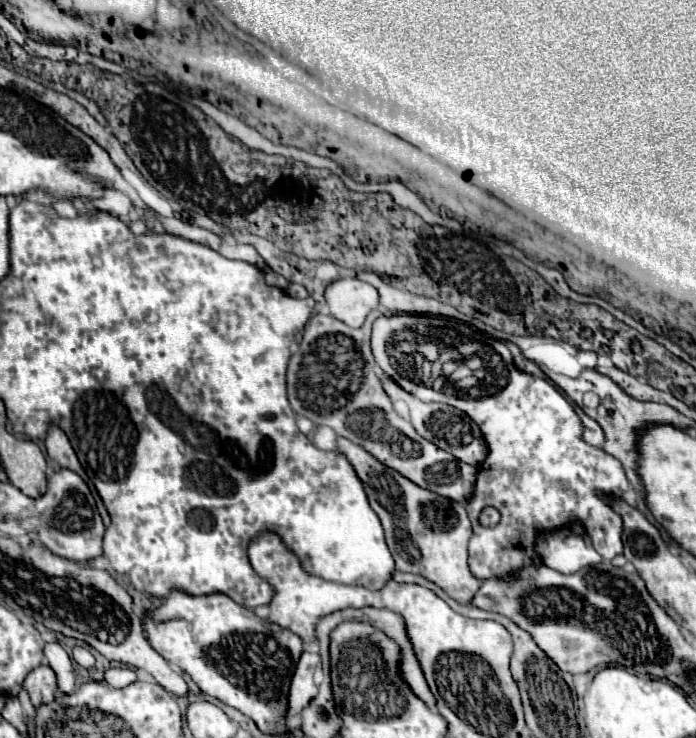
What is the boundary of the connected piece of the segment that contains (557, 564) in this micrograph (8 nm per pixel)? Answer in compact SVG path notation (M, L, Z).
M578 532L540 534L536 538L536 552L540 560L562 574L574 574L584 566L602 562L602 556L592 548L588 538Z

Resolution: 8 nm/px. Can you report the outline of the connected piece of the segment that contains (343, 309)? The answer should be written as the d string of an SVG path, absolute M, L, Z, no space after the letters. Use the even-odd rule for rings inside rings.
M340 278L332 282L324 298L330 306L330 314L352 328L362 326L368 312L378 308L376 288L358 278Z

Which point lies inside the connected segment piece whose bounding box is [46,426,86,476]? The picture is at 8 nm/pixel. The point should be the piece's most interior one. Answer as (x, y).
(57, 442)

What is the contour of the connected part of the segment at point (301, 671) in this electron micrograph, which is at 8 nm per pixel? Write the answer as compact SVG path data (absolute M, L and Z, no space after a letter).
M310 652L302 654L298 668L294 672L292 684L290 684L290 692L288 692L288 708L284 714L286 720L300 714L312 702L312 698L318 694L318 686L312 680L318 662L320 662L318 654L310 654Z

